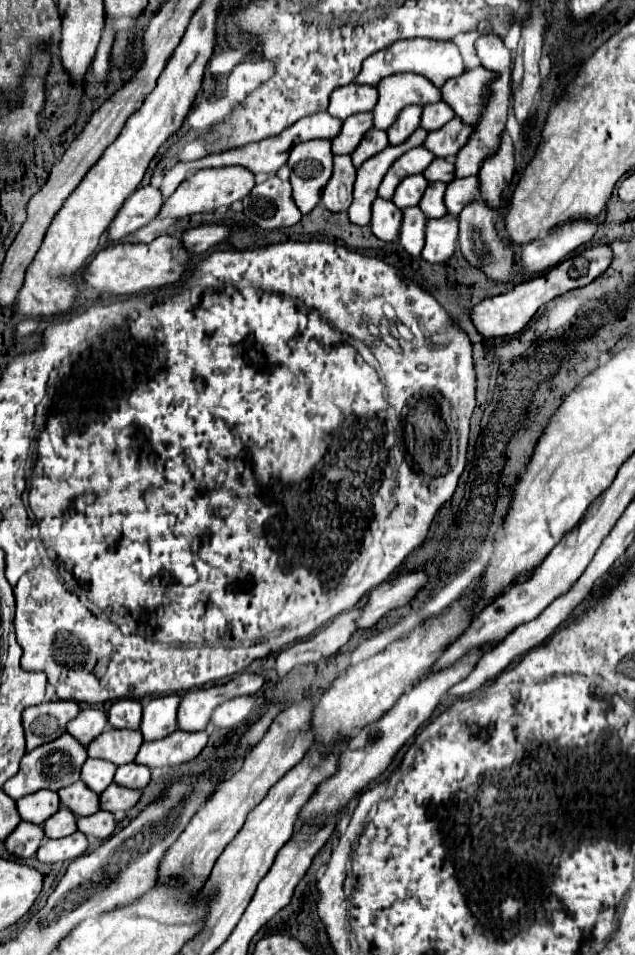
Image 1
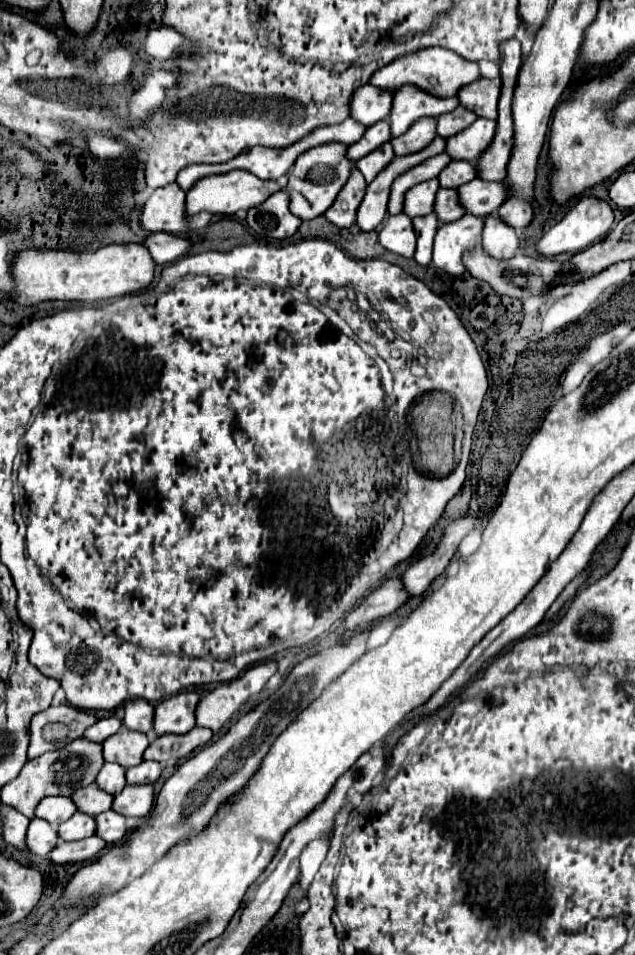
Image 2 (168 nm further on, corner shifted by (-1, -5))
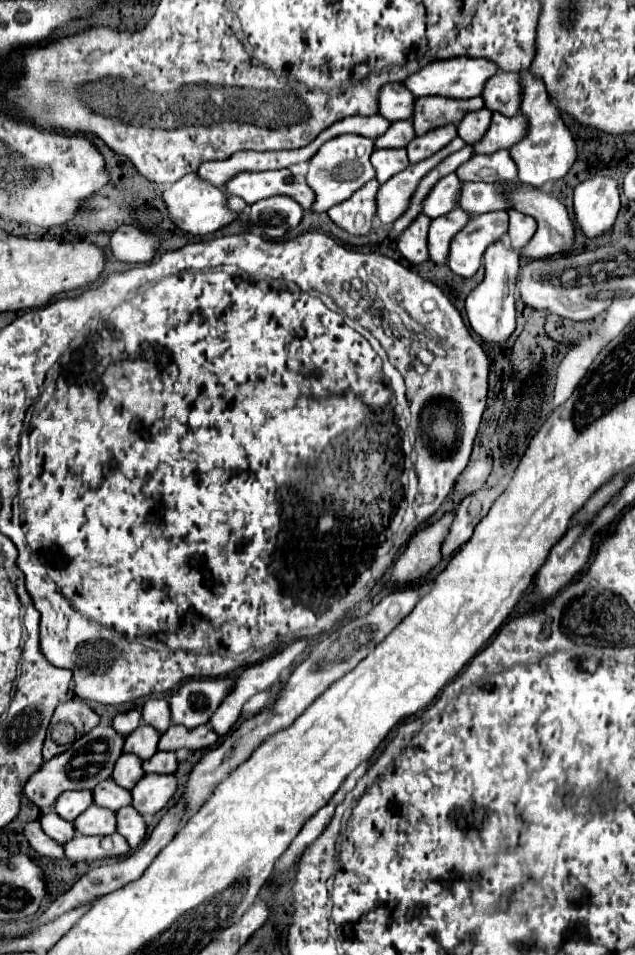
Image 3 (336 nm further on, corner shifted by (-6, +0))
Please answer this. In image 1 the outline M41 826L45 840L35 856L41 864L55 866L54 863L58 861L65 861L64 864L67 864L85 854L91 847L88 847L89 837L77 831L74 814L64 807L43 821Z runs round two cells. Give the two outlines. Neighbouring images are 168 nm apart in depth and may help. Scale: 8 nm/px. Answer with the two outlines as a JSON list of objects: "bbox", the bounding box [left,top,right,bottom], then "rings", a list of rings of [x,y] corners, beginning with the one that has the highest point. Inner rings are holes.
[{"bbox":[41,807,77,839],"rings":[[[64,807],[43,821],[41,826],[48,839],[61,839],[77,831],[76,817]]]},{"bbox":[35,831,89,866],"rings":[[[76,831],[61,839],[45,838],[36,853],[35,858],[41,864],[49,864],[55,866],[58,861],[65,861],[64,864],[71,862],[73,859],[80,857],[89,851],[89,837],[84,836],[81,831]]]}]

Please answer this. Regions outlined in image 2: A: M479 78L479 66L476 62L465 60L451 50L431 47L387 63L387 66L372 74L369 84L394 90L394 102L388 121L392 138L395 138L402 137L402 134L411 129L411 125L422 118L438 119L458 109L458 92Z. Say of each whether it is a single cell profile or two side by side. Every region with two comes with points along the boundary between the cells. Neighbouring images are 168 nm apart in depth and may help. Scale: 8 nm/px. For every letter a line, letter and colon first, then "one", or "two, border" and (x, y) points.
A: two, border (394, 90), (405, 84), (411, 84), (433, 96), (456, 96)

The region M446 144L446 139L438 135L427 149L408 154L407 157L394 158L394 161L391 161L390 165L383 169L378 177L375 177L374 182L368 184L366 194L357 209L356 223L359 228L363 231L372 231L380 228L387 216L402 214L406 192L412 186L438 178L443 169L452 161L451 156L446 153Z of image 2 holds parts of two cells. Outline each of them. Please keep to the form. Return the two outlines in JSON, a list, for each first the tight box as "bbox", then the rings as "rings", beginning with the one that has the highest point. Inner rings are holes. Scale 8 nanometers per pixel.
[{"bbox":[356,135,446,231],"rings":[[[438,135],[427,149],[408,154],[407,157],[394,158],[394,161],[391,161],[390,165],[375,177],[374,182],[368,184],[366,194],[357,209],[356,223],[359,228],[363,231],[380,228],[387,219],[389,197],[394,180],[402,177],[407,170],[414,169],[414,166],[419,163],[427,161],[428,158],[446,152],[446,144],[446,139]]]},{"bbox":[387,152,452,216],"rings":[[[442,152],[438,156],[428,158],[427,161],[414,166],[414,169],[407,170],[402,177],[394,180],[388,203],[387,216],[396,216],[402,214],[404,210],[404,201],[406,192],[412,186],[416,186],[427,180],[438,178],[443,169],[452,161],[451,156]]]}]

